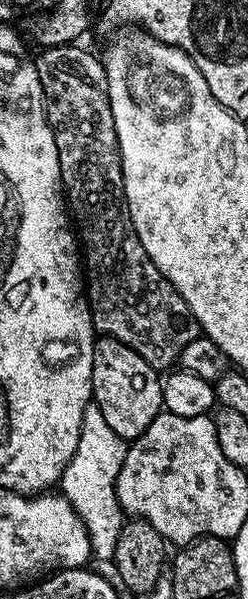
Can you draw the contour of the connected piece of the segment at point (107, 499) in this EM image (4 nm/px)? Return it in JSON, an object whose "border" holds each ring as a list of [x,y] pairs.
{"border":[[[90,404],[85,407],[85,419],[81,423],[81,439],[77,439],[77,451],[73,459],[65,467],[61,478],[61,493],[75,509],[75,514],[87,526],[89,543],[94,560],[112,560],[117,547],[117,535],[121,535],[121,527],[125,514],[117,499],[117,475],[121,471],[121,463],[125,463],[128,442],[117,435],[105,423],[105,415],[101,415],[101,407]]]}

